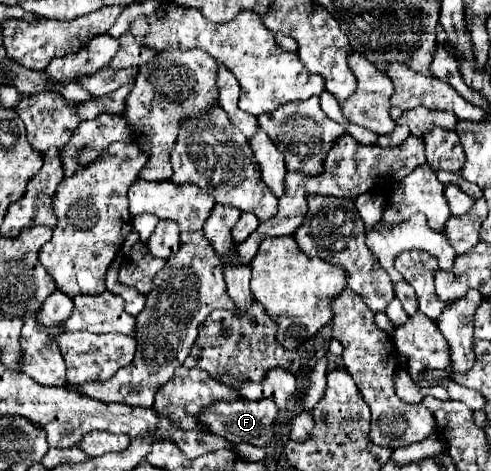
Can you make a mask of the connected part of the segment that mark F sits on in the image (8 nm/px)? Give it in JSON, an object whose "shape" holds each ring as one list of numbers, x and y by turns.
{"shape":[[237,399,233,403,213,403,213,407,205,407,201,415,197,415,205,427,231,443,249,443,255,447,269,447,273,437,273,425,277,419,277,405,271,399,259,399,259,401,247,401]]}

